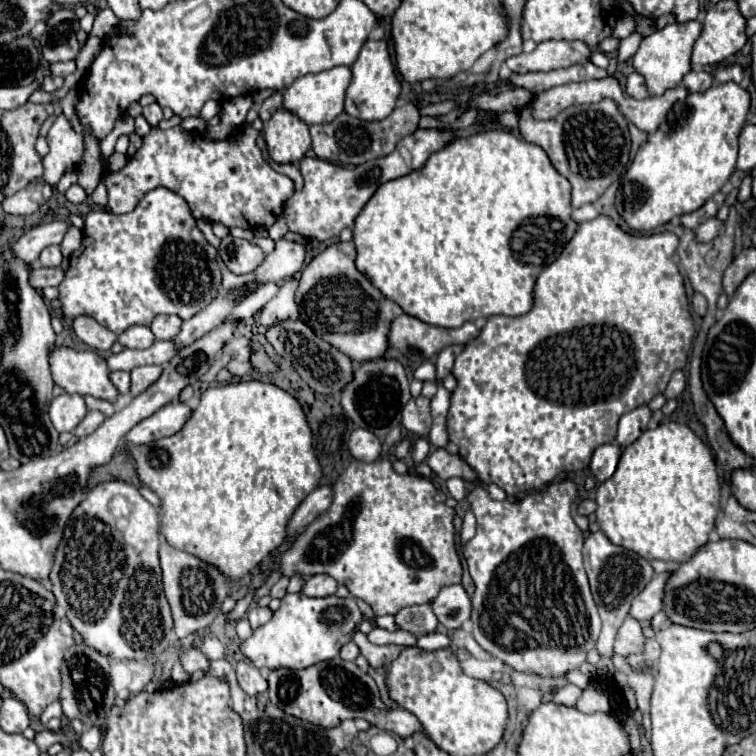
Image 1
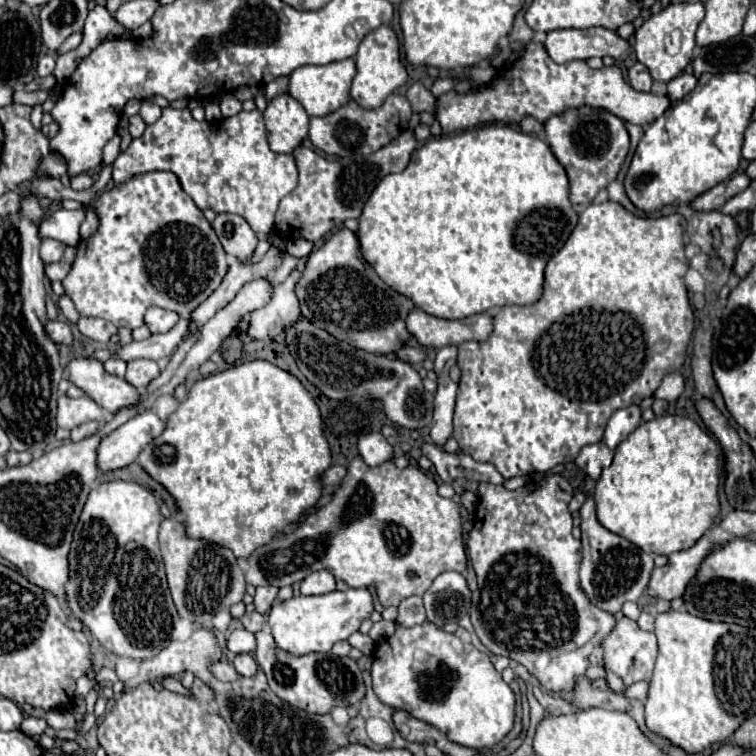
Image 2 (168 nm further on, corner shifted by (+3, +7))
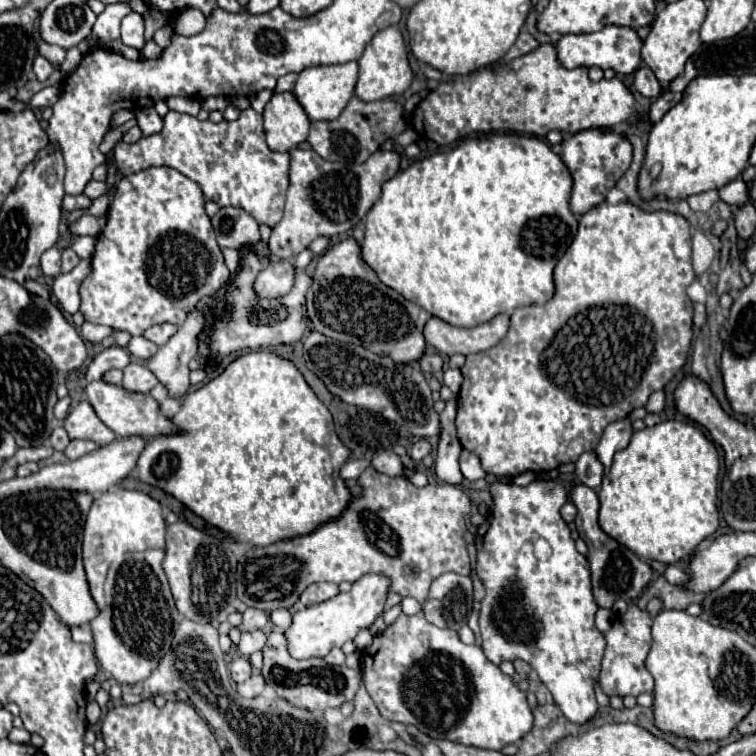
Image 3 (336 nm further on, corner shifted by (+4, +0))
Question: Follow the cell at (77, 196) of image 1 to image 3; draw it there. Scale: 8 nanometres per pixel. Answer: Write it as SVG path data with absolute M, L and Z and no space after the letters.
M90 180L88 182L88 186L86 186L86 190L84 190L84 194L88 196L88 198L100 198L100 196L104 196L104 194L108 194L110 190L108 190L108 184L106 182L98 182L98 180Z

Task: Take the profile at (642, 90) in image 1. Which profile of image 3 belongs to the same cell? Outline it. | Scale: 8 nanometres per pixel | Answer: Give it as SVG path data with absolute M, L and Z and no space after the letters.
M642 66L634 74L634 88L646 98L658 98L662 94L662 86L654 72L648 66Z

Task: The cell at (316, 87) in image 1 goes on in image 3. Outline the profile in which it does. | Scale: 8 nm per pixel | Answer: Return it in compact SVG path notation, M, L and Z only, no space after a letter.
M346 62L346 64L332 64L332 66L312 66L300 72L298 82L294 86L294 94L310 120L332 120L338 118L352 98L354 86L358 80L358 62Z

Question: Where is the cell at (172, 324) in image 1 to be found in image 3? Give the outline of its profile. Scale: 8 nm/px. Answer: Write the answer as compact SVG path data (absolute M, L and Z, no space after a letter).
M156 324L156 326L148 328L142 336L148 338L148 340L152 340L158 346L164 346L168 342L168 338L172 338L172 334L176 334L176 330L178 328L174 324Z

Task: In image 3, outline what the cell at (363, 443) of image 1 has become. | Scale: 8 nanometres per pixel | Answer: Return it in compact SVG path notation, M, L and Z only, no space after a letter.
M378 450L372 458L372 466L376 470L380 470L382 474L388 474L392 478L396 476L404 476L404 466L398 454L394 454L392 450Z

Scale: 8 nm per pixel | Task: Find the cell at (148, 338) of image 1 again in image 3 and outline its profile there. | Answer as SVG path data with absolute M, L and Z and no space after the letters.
M134 336L134 338L130 340L130 344L128 344L128 352L130 352L136 360L140 360L140 362L150 360L150 358L156 354L156 350L158 350L158 346L156 346L154 342L148 342L148 340L142 338L142 336Z

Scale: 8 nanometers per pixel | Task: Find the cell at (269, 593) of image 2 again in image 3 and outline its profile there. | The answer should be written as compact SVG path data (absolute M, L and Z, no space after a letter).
M248 608L244 614L242 614L242 624L238 626L240 632L252 632L252 630L262 630L268 622L268 614L266 612L260 612L260 610L254 610L254 608Z

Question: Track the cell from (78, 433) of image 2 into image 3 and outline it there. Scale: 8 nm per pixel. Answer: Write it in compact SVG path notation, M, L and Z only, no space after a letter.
M70 440L70 444L64 450L64 454L66 454L68 460L76 460L76 458L80 458L80 456L96 450L96 448L98 446L94 442L90 442L90 440Z

